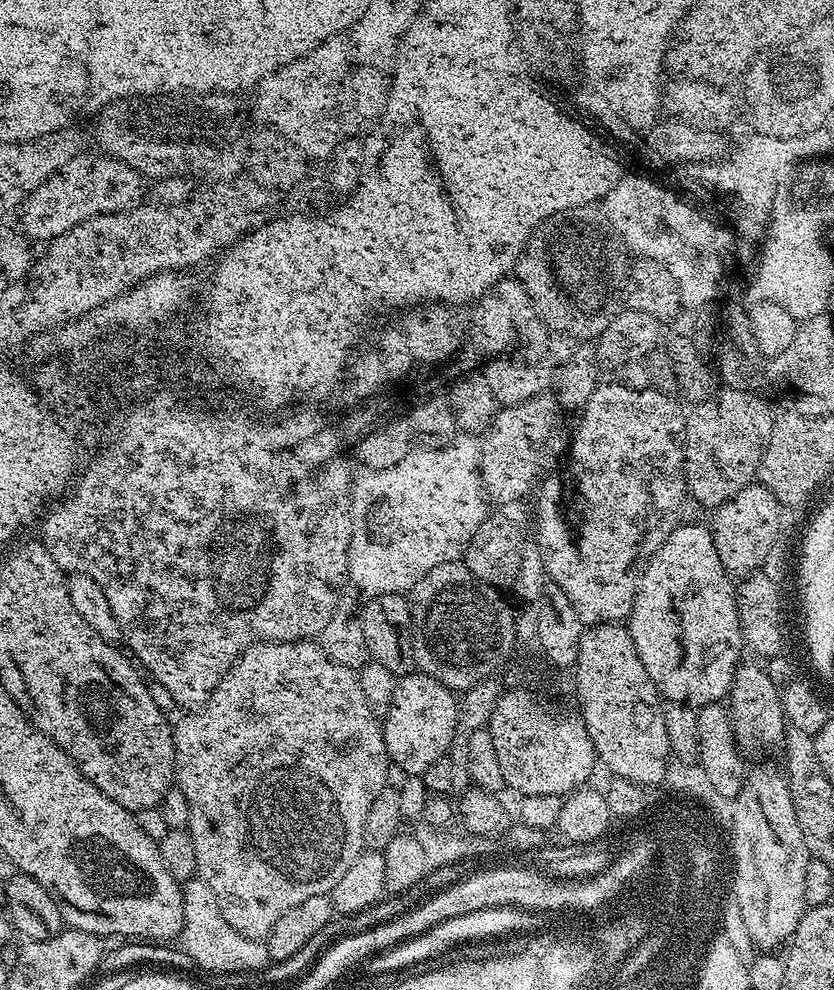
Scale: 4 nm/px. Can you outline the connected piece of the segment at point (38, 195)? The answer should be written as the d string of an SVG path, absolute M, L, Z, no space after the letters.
M85 154L66 162L58 174L42 182L42 186L28 196L18 212L19 227L25 237L51 242L54 237L66 234L66 230L78 226L78 222L86 218L125 212L145 199L145 177L113 156L95 155Z

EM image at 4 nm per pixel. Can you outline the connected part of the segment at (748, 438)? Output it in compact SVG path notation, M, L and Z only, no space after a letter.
M721 387L691 411L684 422L686 492L707 510L715 510L756 480L762 454L770 442L774 412L768 409L760 394L726 387Z

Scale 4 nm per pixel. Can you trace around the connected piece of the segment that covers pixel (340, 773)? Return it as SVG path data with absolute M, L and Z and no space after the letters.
M310 640L252 644L245 652L240 653L232 669L224 675L222 682L218 682L214 694L210 694L210 698L206 703L200 708L184 714L181 721L174 725L174 731L172 733L174 750L176 751L176 775L174 780L182 790L182 794L186 794L186 802L190 802L190 822L186 831L194 838L194 854L196 855L196 870L199 879L204 880L206 886L210 886L210 890L214 890L214 898L218 898L218 906L222 910L226 922L230 922L230 926L234 926L240 934L251 940L264 940L267 938L272 933L274 922L278 922L278 918L282 918L282 914L286 914L286 910L298 906L302 902L306 902L306 898L329 895L333 886L338 882L338 878L342 878L342 874L346 874L346 870L350 870L350 866L354 866L354 862L360 857L360 853L365 851L364 831L366 830L366 813L370 811L370 806L374 806L374 798L378 798L378 794L388 783L388 767L390 761L388 759L388 751L386 750L386 742L384 741L384 729L378 717L370 712L370 703L367 702L366 695L362 694L362 687L359 686L357 673L357 669L347 668L331 660L320 649L319 643Z

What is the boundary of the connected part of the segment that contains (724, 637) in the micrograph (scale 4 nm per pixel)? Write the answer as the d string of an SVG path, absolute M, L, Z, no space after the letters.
M680 524L670 538L662 542L641 575L640 588L626 627L632 633L638 658L642 658L642 666L646 666L646 674L650 674L665 701L690 704L699 710L706 704L719 704L727 697L732 690L734 674L742 663L740 651L743 653L746 645L740 633L734 580L718 558L711 527Z

